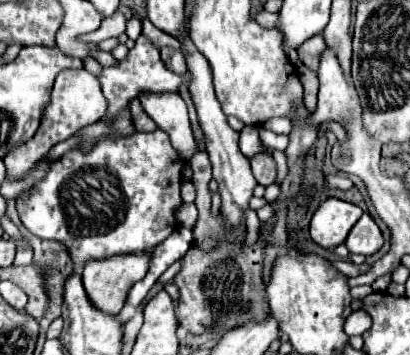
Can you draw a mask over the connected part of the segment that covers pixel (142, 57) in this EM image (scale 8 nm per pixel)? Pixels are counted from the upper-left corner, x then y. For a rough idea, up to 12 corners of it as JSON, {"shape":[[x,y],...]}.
{"shape":[[141,34],[99,84],[109,114],[141,92],[181,92],[187,78],[171,72],[159,48]]}

